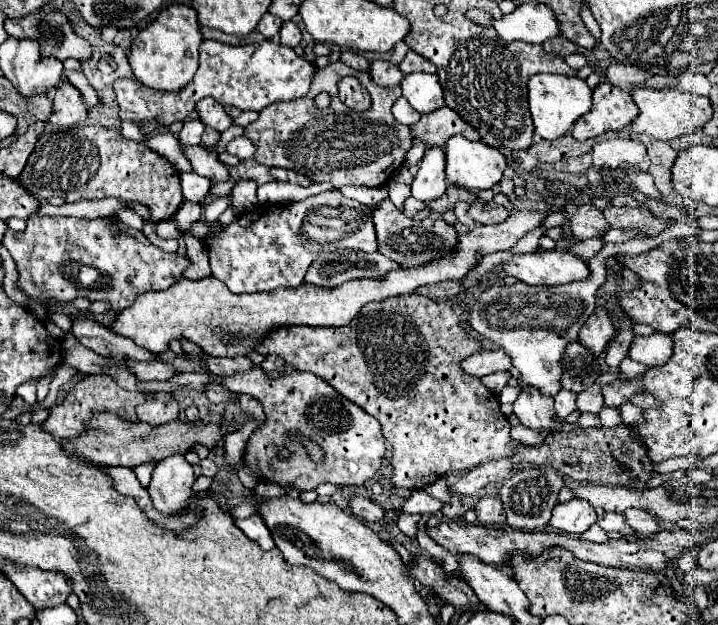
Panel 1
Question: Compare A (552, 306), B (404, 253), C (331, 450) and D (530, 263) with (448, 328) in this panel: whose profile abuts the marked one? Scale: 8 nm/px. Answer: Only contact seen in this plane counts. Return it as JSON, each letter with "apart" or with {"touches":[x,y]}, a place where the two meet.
{"A":{"touches":[465,319]},"B":"apart","C":{"touches":[345,397]},"D":"apart"}

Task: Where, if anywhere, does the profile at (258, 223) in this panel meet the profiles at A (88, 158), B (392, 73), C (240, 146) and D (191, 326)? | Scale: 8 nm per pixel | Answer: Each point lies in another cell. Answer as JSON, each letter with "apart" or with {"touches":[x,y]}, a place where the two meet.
{"A":"apart","B":"apart","C":"apart","D":{"touches":[254,291]}}

